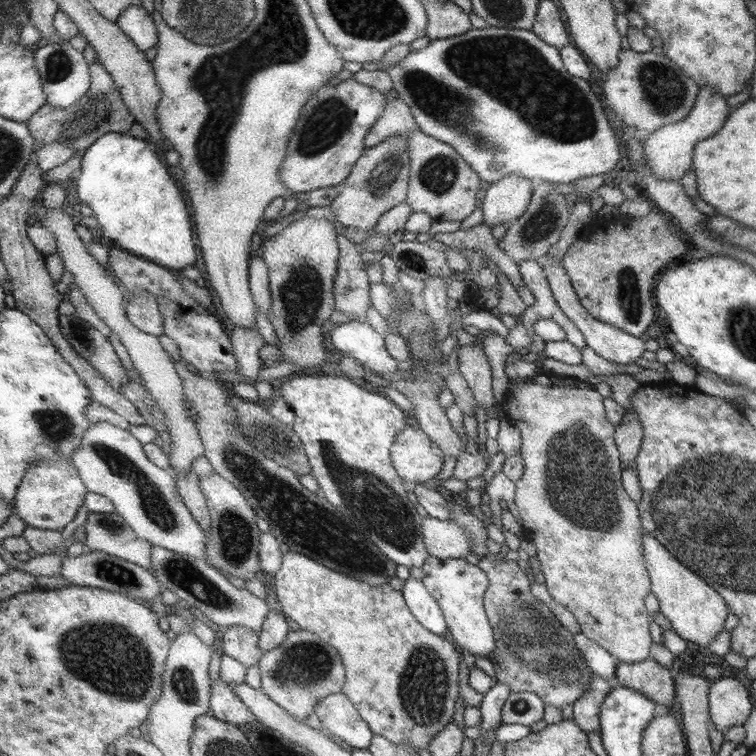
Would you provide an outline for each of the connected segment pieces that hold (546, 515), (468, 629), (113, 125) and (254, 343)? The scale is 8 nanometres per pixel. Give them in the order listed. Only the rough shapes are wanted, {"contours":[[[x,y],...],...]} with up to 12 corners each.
{"contours":[[[522,378],[515,507],[548,592],[650,656],[641,516],[577,378]],[[429,556],[424,586],[448,637],[475,658],[496,639],[486,573],[465,557]],[[96,60],[93,84],[68,108],[27,120],[38,145],[87,150],[136,117]],[[256,329],[231,335],[238,374],[256,380],[265,340]]]}

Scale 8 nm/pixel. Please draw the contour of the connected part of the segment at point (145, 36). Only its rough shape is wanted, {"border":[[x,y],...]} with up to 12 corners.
{"border":[[126,8],[116,21],[142,53],[158,30],[144,8]]}

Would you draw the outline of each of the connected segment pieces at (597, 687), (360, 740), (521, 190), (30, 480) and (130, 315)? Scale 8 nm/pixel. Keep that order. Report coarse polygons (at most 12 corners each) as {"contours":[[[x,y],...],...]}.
{"contours":[[[593,675],[590,690],[573,704],[586,734],[600,729],[600,706],[614,684]],[[344,693],[316,703],[328,733],[352,749],[369,749],[375,734]],[[518,173],[483,195],[493,228],[524,215],[534,183]],[[72,459],[30,465],[14,498],[28,527],[60,531],[84,506]],[[152,294],[126,296],[130,323],[151,336],[164,335],[164,318]]]}

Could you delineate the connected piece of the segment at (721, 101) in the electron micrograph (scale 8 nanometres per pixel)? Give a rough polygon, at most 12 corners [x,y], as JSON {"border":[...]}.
{"border":[[702,86],[685,119],[642,134],[654,178],[680,181],[722,128],[728,97]]}

